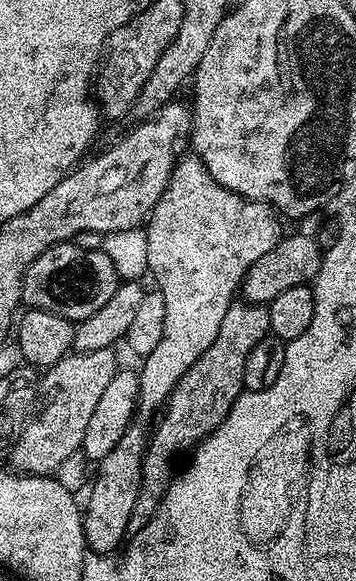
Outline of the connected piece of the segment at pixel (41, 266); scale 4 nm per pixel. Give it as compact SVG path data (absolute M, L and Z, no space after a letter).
M65 241L46 248L28 266L20 284L20 297L25 308L58 313L63 319L79 321L90 317L90 313L98 313L114 297L121 282L114 263L104 251L78 249L75 242Z

